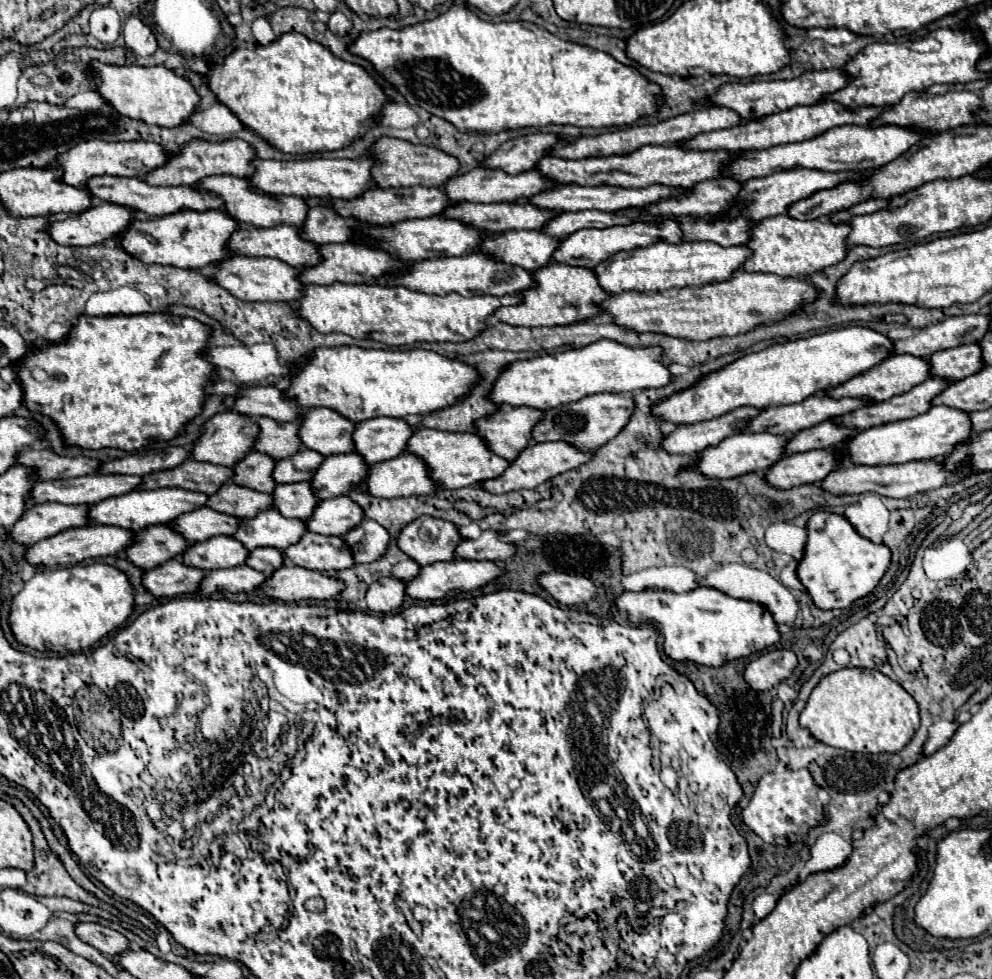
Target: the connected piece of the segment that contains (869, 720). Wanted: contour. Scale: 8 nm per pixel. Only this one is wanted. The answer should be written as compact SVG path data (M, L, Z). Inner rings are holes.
M842 668L824 676L812 690L804 710L800 712L800 726L810 730L810 734L828 746L842 748L848 752L860 754L878 754L878 752L898 752L902 750L914 732L920 726L918 706L914 698L894 680L884 676L878 670L864 670L864 668Z

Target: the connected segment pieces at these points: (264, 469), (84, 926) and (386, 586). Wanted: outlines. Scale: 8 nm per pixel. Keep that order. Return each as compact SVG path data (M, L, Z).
M248 452L236 468L232 468L232 482L240 484L244 488L252 488L256 492L272 492L276 482L272 480L272 468L274 460L260 452Z
M78 922L76 934L82 942L94 946L96 950L104 952L106 956L116 956L116 952L128 952L128 948L130 948L128 938L124 938L120 932L106 928L106 926L100 926L100 924Z
M388 576L372 582L368 592L366 592L368 608L372 612L378 612L378 614L392 612L392 610L400 608L404 598L406 598L404 582L396 580L396 578L388 578Z

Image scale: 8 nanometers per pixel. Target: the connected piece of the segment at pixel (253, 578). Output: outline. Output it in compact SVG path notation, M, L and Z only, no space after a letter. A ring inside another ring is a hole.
M248 566L206 572L204 580L198 586L198 594L200 596L212 596L216 592L232 592L232 594L244 592L244 594L250 594L264 580L266 580L266 574L256 572L256 570L248 568Z

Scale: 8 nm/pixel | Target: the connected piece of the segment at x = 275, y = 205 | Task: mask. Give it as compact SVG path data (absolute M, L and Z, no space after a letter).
M208 176L208 180L200 180L194 188L208 188L208 192L216 192L224 200L224 212L232 216L240 224L252 224L256 228L272 228L276 224L292 224L302 226L306 218L308 206L298 196L270 196L264 192L256 192L244 178L234 176Z

